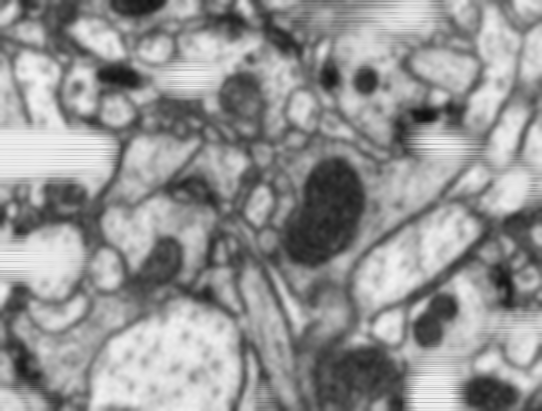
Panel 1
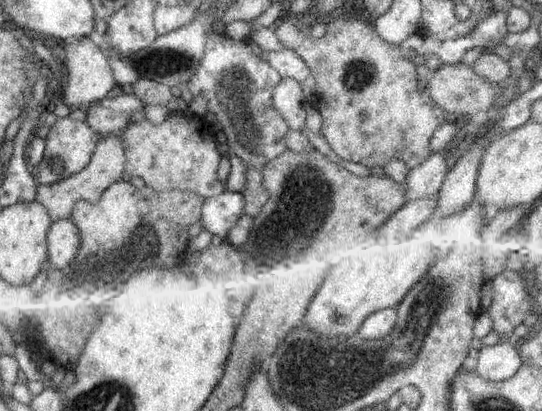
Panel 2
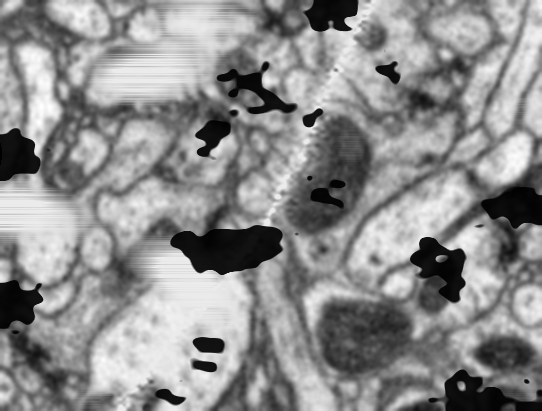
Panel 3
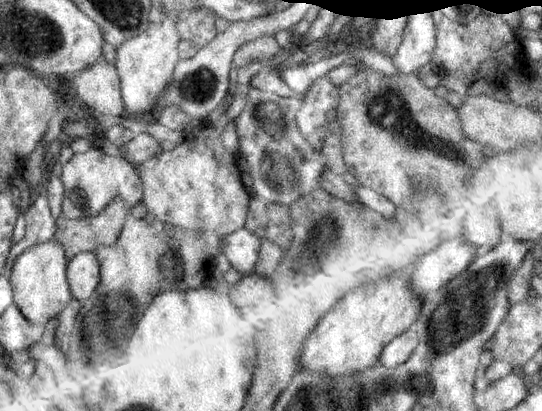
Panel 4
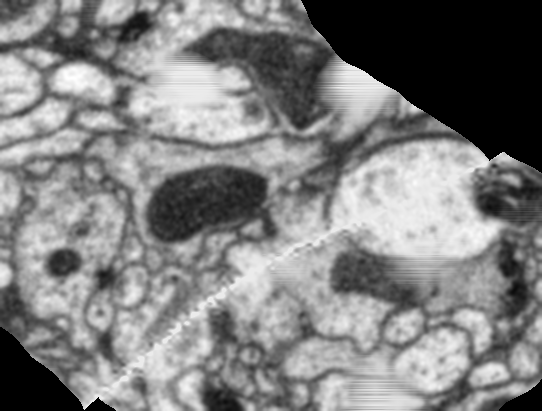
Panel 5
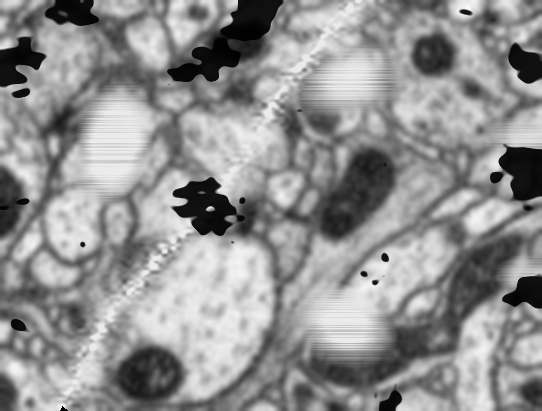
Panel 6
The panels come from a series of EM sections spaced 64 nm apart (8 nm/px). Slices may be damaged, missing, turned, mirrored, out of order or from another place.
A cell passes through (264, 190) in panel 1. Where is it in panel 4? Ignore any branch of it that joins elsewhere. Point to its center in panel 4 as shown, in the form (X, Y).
(242, 250)

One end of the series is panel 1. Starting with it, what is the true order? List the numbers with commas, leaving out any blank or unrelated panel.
1, 3, 5, 2, 6, 4

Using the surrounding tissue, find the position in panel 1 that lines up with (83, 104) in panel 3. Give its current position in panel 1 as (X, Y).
(91, 124)

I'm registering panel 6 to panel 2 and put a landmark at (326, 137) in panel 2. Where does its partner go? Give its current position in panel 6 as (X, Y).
(392, 113)

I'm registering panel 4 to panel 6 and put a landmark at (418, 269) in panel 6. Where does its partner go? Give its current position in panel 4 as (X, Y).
(389, 314)

